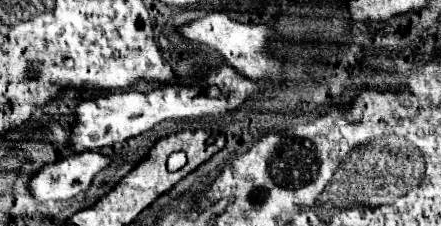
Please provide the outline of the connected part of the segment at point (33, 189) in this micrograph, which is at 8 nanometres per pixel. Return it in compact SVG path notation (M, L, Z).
M102 153L70 155L62 161L40 167L30 179L30 195L36 201L66 201L86 191L92 177L110 165L110 157Z

